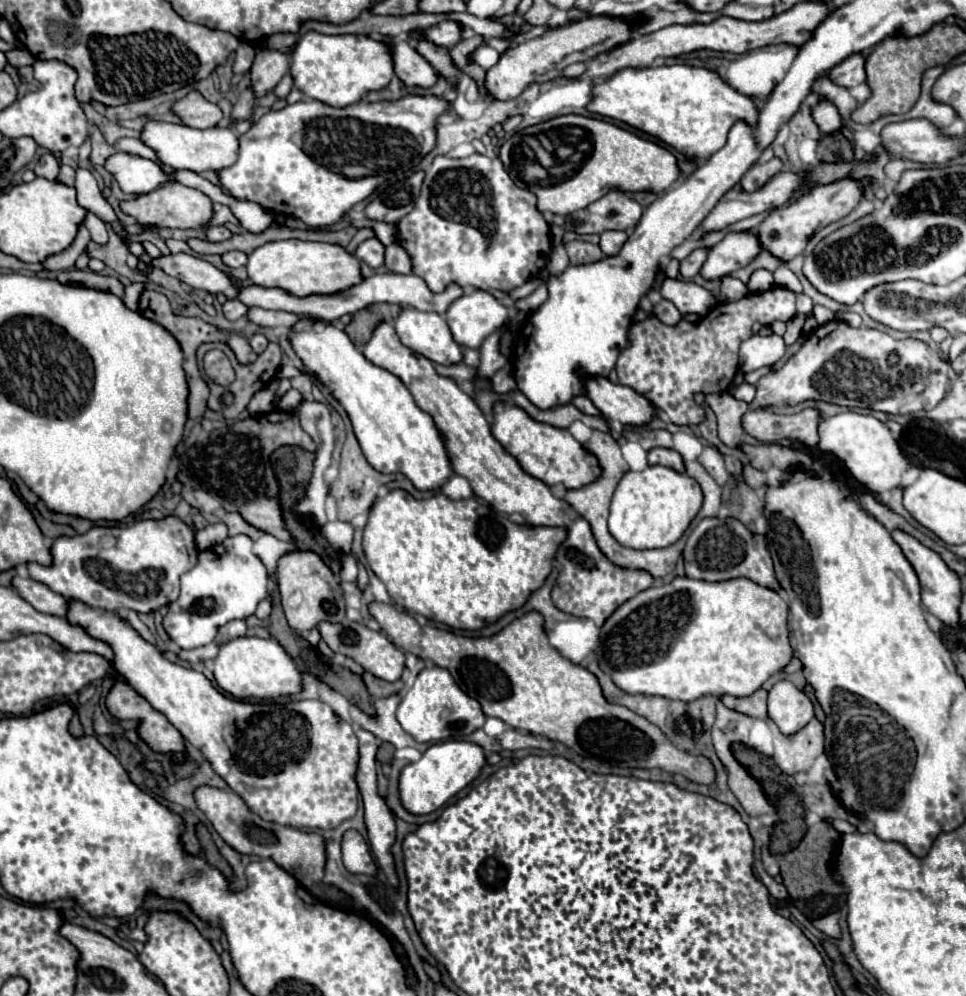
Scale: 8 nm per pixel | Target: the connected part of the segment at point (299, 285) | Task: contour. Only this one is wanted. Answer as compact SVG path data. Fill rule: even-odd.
M282 239L270 241L256 247L248 255L248 277L252 283L262 287L280 287L290 291L292 295L332 295L340 293L356 283L360 283L360 261L350 255L344 247L332 243L314 243L314 241L300 241L300 239Z

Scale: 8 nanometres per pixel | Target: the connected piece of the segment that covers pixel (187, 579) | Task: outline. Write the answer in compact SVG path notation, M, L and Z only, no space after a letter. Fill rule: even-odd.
M246 535L228 537L222 543L198 553L198 563L180 577L180 595L168 605L162 627L180 649L208 645L218 627L232 619L246 619L256 605L268 597L268 573L262 561L252 553L252 539Z

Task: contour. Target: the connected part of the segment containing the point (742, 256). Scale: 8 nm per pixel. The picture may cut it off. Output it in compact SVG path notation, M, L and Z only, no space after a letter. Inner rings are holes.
M728 233L718 245L708 251L708 257L700 269L700 275L708 281L722 279L732 271L748 265L760 255L762 247L754 233Z

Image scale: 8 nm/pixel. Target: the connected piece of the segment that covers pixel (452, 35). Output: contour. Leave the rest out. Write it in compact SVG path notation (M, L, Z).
M440 21L434 27L422 29L420 35L424 35L424 39L428 39L430 43L436 43L438 47L452 47L462 39L460 25L456 21Z

